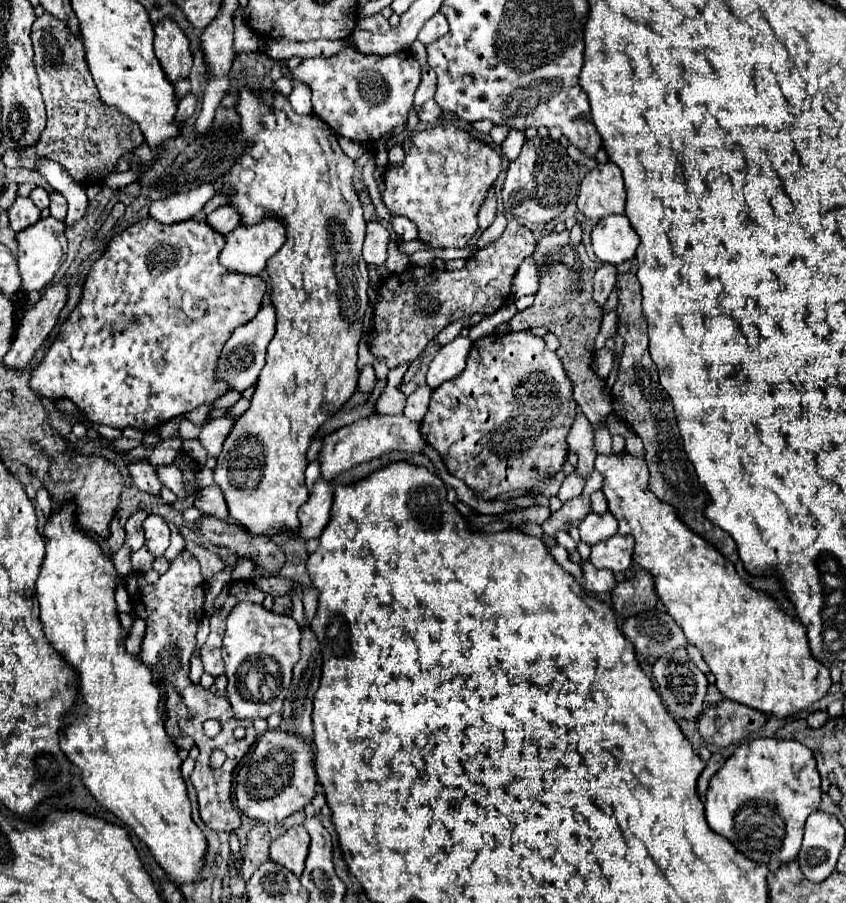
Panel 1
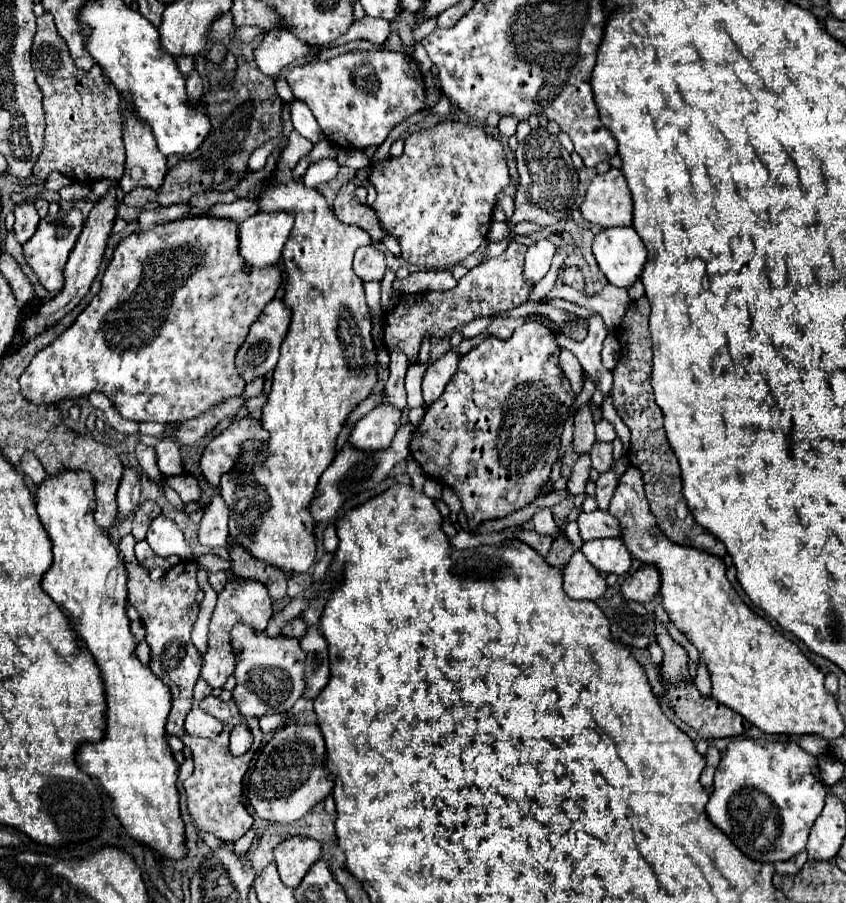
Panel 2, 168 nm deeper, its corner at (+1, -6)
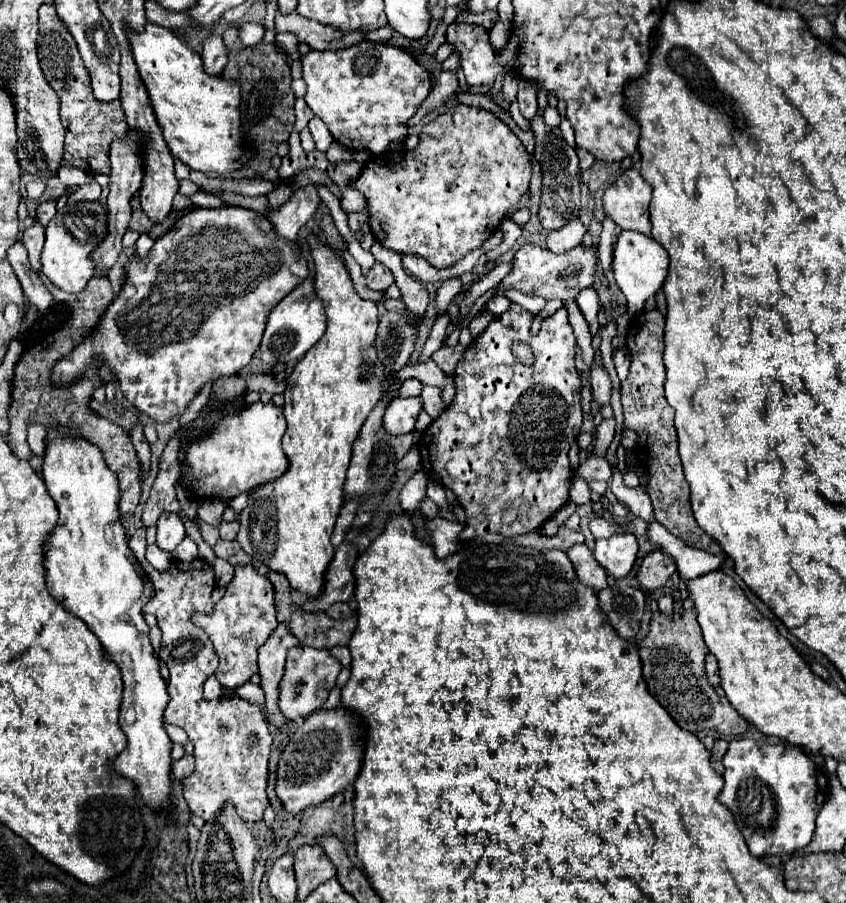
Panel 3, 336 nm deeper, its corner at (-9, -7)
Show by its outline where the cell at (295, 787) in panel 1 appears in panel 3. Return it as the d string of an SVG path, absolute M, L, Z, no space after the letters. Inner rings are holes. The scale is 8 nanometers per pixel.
M342 707L332 709L332 711L324 711L318 709L314 713L310 713L310 717L304 717L304 721L300 721L298 729L294 731L292 739L288 741L288 745L284 747L280 761L278 761L278 769L276 769L276 795L284 807L284 811L288 813L300 813L308 807L316 807L324 801L328 801L330 797L334 797L336 793L342 793L358 775L360 771L360 763L362 763L362 733L360 733L360 721L350 715L348 711L344 711Z

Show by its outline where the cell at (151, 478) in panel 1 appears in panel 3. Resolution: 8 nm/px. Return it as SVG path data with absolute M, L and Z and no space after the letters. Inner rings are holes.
M196 519L196 523L198 523L198 527L200 527L200 533L202 533L202 537L204 537L204 541L206 543L210 543L210 545L214 545L216 541L218 541L218 527L214 527L214 525L210 525L210 523L206 523L206 521L202 521L202 519Z

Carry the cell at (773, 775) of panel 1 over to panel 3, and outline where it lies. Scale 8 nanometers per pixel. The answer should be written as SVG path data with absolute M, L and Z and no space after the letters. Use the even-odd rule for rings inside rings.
M754 739L730 741L724 757L724 789L718 801L730 809L756 857L794 853L810 845L818 809L828 791L828 775L794 745L756 745Z

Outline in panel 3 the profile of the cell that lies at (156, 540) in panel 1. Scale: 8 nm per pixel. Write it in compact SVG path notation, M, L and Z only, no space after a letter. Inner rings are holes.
M162 513L162 517L158 519L158 535L156 535L156 545L162 549L162 551L174 551L182 539L186 537L186 531L184 531L184 523L180 521L180 517L176 513Z

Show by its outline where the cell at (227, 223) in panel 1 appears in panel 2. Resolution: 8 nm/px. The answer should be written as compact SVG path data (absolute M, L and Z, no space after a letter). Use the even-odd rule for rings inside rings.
M236 200L232 204L216 204L210 208L210 216L218 216L218 218L228 218L234 220L236 224L242 224L248 216L254 216L258 212L258 204L252 200Z

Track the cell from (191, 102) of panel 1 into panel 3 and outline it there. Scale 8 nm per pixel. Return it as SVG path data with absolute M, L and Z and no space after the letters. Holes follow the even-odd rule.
M212 35L204 41L204 51L202 51L202 61L204 61L204 71L208 75L220 75L228 57L226 57L226 47L220 37Z

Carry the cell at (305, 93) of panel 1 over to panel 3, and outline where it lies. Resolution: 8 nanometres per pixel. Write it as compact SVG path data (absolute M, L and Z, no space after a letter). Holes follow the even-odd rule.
M314 117L314 119L308 123L308 129L310 129L310 133L312 133L314 141L316 141L316 149L318 149L318 151L326 151L326 149L330 147L330 143L334 141L334 137L330 135L330 131L326 129L326 125L324 125L318 117Z

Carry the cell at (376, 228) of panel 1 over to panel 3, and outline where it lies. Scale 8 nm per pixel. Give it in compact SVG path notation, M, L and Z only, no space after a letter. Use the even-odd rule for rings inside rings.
M374 263L374 267L370 269L370 273L366 277L366 283L374 291L386 291L394 283L394 275L382 263Z

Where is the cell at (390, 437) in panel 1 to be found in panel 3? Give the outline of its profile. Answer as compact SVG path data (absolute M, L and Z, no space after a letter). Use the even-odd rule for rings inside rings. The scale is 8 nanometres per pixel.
M420 397L392 399L392 403L386 407L386 413L384 413L384 429L390 435L410 433L414 429L414 423L416 423L420 409L422 409Z

